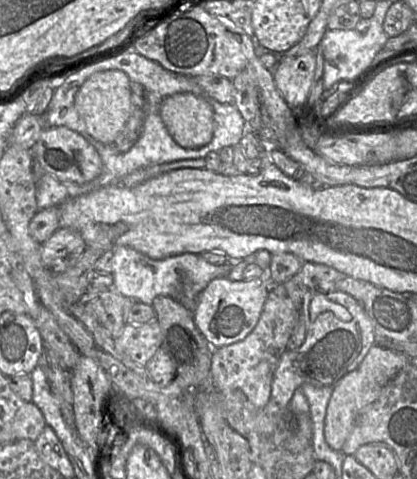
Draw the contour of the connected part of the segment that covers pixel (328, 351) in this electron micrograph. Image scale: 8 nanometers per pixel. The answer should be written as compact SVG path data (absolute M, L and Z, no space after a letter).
M334 291L327 296L331 301L345 307L352 318L350 321L343 321L331 311L320 313L311 320L303 344L295 350L286 350L283 353L274 373L269 400L280 408L288 408L294 392L305 384L316 387L333 386L355 370L375 345L373 326L362 305L344 292Z

